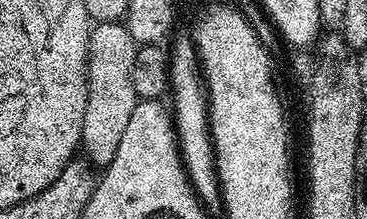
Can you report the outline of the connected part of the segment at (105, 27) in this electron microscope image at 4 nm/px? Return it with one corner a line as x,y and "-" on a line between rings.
101,21
91,30
87,48
87,102
81,149
87,152
86,160
92,166
105,167
115,158
121,135
133,116
137,100
133,87
136,48
133,35
129,35
126,24
119,21

